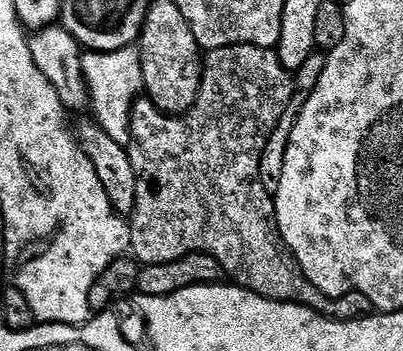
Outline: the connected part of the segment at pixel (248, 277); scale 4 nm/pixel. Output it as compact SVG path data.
M225 46L219 50L209 51L201 59L202 83L198 89L198 95L193 106L181 116L167 116L150 101L149 97L142 96L130 106L130 144L128 153L132 160L132 168L136 172L136 198L134 200L134 213L129 215L128 225L130 227L130 250L133 257L142 266L155 266L156 264L168 264L172 260L180 260L189 254L210 254L216 260L220 260L222 273L231 283L237 284L259 294L261 298L267 298L273 302L291 302L297 306L303 306L314 310L324 318L333 318L335 322L351 322L357 318L368 318L372 313L372 307L368 296L353 290L339 298L329 298L300 268L300 264L294 259L294 254L286 247L286 241L282 239L282 233L276 220L274 211L274 200L271 191L266 191L264 183L258 179L258 169L262 166L262 153L266 150L266 138L274 134L278 121L286 114L290 106L290 97L295 97L296 87L291 71L283 66L274 50L265 50L259 46Z

